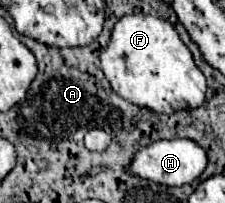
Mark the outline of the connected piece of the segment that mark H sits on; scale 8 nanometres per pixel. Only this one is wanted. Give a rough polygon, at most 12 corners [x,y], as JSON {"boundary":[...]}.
{"boundary":[[191,139],[137,151],[129,175],[167,187],[195,181],[207,153]]}

